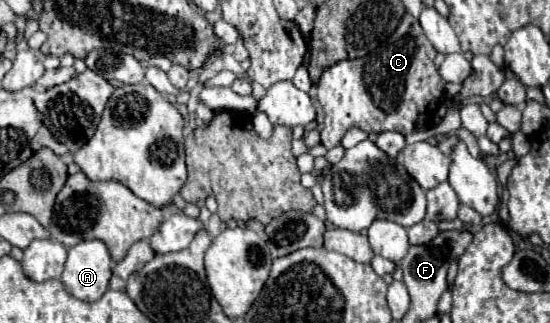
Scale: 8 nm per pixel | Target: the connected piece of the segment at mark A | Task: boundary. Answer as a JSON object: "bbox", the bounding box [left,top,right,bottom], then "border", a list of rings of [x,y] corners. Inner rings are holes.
{"bbox":[63,240,111,302],"border":[[[87,240],[69,248],[63,270],[65,290],[85,302],[99,300],[111,278],[111,256],[101,240]]]}

